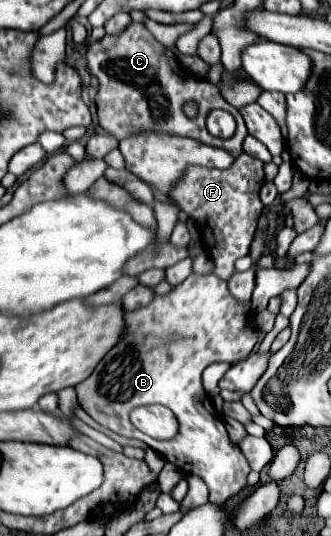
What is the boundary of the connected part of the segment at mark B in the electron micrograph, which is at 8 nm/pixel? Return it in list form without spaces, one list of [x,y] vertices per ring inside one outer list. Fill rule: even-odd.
[[[197,273],[189,275],[187,281],[173,287],[169,293],[155,295],[147,307],[125,313],[125,327],[123,327],[119,341],[99,361],[91,377],[87,377],[83,383],[75,387],[79,405],[103,427],[109,427],[111,431],[119,435],[133,437],[133,439],[147,443],[153,451],[163,455],[167,461],[181,467],[181,471],[201,477],[209,487],[209,503],[219,503],[219,505],[225,503],[229,497],[233,497],[245,487],[245,477],[249,473],[249,467],[239,447],[233,447],[229,443],[225,423],[219,421],[217,411],[209,405],[211,399],[203,389],[201,373],[211,363],[217,363],[217,361],[237,363],[241,361],[241,357],[251,355],[257,343],[257,333],[247,329],[247,323],[251,321],[251,317],[253,313],[249,309],[249,303],[243,305],[235,301],[227,289],[227,283],[223,283],[215,275],[197,275]],[[151,403],[161,403],[175,413],[179,421],[179,433],[175,435],[175,439],[171,441],[149,439],[145,437],[145,433],[135,429],[133,423],[129,421],[129,413],[135,407],[151,405]]]

